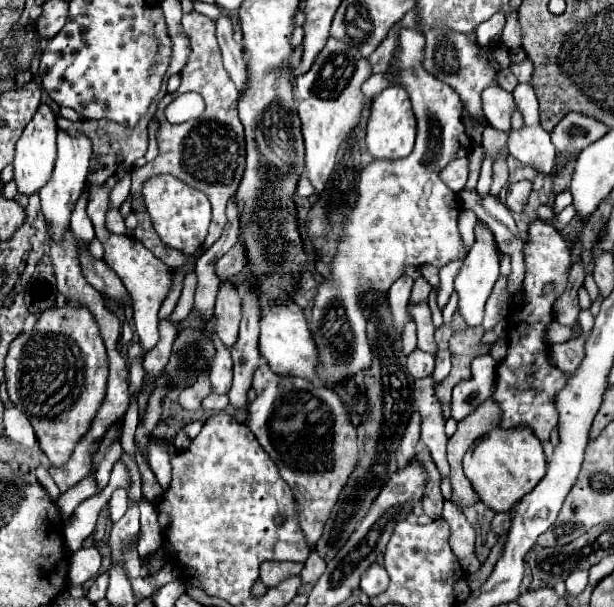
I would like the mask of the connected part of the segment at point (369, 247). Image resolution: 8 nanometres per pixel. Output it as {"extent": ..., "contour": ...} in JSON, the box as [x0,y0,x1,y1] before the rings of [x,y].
{"extent":[311,29,469,379],"contour":[[[401,29],[399,33],[399,53],[397,53],[397,63],[389,69],[389,73],[397,73],[401,69],[401,77],[397,77],[393,83],[399,83],[407,89],[413,111],[417,117],[417,141],[415,149],[411,155],[403,159],[373,159],[361,173],[359,179],[359,201],[355,203],[355,209],[347,215],[345,225],[343,225],[343,241],[339,243],[339,253],[331,265],[333,279],[323,279],[323,283],[317,289],[315,295],[315,305],[311,313],[311,333],[315,339],[315,345],[319,347],[319,361],[323,367],[319,367],[319,375],[323,379],[347,379],[351,375],[363,373],[371,365],[371,349],[367,343],[365,335],[365,319],[363,311],[359,307],[361,293],[367,291],[377,291],[383,293],[391,287],[391,283],[403,275],[405,265],[423,265],[431,263],[435,267],[443,267],[445,263],[463,257],[463,247],[461,247],[461,237],[457,231],[457,217],[461,207],[457,205],[457,195],[455,193],[445,193],[445,189],[437,189],[437,177],[439,171],[451,161],[461,157],[463,153],[469,151],[469,137],[465,133],[463,124],[463,103],[455,95],[455,91],[437,77],[425,73],[421,69],[421,53],[423,53],[423,43],[425,37],[419,35],[413,29]]]}

